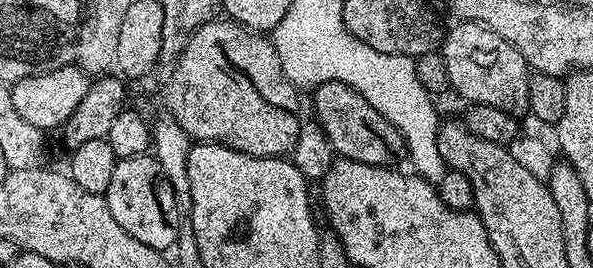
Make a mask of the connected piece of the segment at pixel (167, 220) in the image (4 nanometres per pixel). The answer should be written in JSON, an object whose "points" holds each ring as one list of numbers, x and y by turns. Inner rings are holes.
{"points":[[152,155,123,158,117,161,111,173,111,186,103,193,111,215,131,238,139,238,143,246,151,246,156,252,172,249,179,234,179,215,175,210,175,194,167,182,167,174]]}

